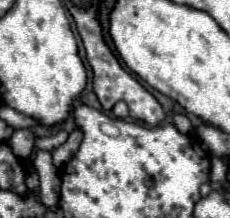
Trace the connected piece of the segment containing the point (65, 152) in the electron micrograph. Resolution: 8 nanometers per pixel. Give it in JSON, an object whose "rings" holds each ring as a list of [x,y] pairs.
{"rings":[[[74,129],[74,131],[70,133],[68,141],[66,141],[64,145],[60,145],[60,147],[52,153],[56,167],[62,167],[64,163],[70,161],[70,157],[76,153],[76,149],[78,149],[78,145],[80,145],[80,139],[82,139],[82,133],[80,133],[78,129]]]}

